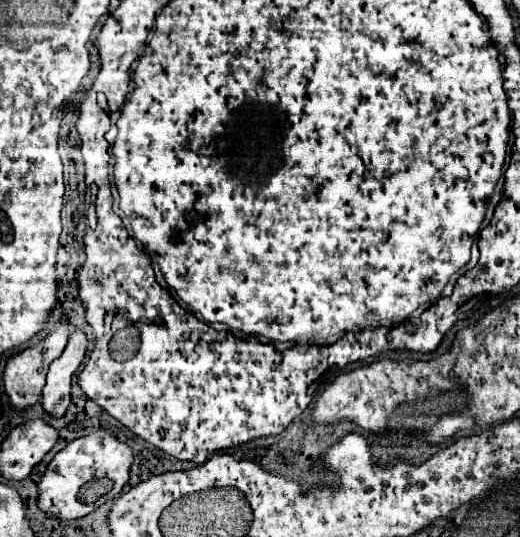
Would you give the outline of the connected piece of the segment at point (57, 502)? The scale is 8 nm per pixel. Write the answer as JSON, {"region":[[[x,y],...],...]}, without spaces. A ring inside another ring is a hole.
{"region":[[[96,430],[96,432],[88,434],[88,436],[82,436],[82,438],[74,440],[74,442],[70,442],[64,450],[60,450],[52,458],[52,462],[46,468],[46,472],[42,474],[42,480],[38,482],[36,504],[38,504],[38,508],[42,512],[46,512],[52,518],[78,520],[78,518],[94,512],[106,500],[112,500],[112,498],[116,498],[120,494],[124,484],[128,482],[132,460],[134,460],[134,452],[130,450],[130,446],[120,442],[120,440],[116,440],[106,430]],[[98,478],[110,478],[114,482],[112,490],[106,496],[102,496],[98,502],[90,504],[90,506],[88,504],[80,504],[76,500],[76,494],[82,488],[82,484],[86,484],[90,480],[98,480]]]}

